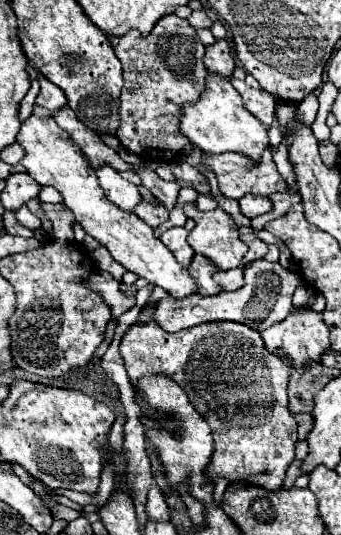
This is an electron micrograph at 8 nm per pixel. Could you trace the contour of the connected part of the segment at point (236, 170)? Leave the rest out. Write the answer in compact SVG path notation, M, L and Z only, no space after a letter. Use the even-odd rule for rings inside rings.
M271 149L263 153L263 161L255 165L255 169L247 169L237 153L225 153L223 157L203 153L201 161L209 171L215 173L219 191L229 199L241 199L247 193L269 197L271 193L287 189L285 179L279 175L277 165L273 163Z

